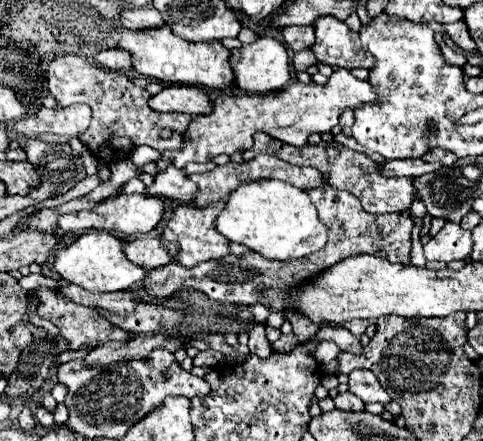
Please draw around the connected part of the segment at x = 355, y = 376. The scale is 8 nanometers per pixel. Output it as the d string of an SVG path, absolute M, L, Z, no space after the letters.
M353 370L349 374L349 390L355 396L359 396L365 404L367 402L381 402L381 404L391 402L391 396L387 396L387 392L381 388L379 380L375 376L371 376L369 370Z

